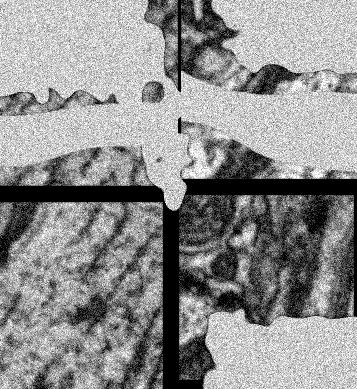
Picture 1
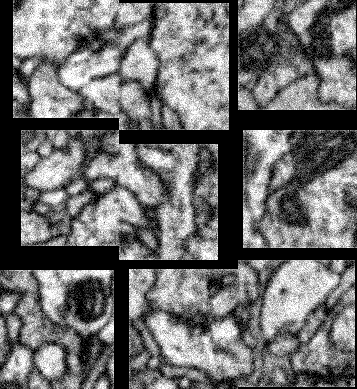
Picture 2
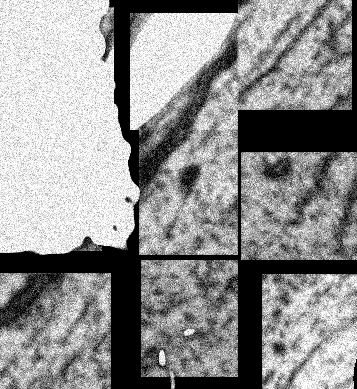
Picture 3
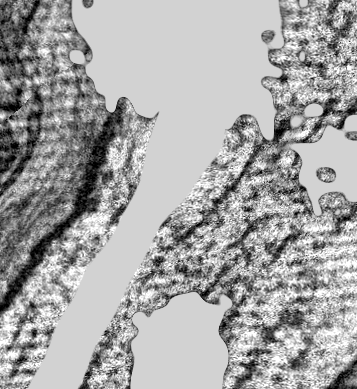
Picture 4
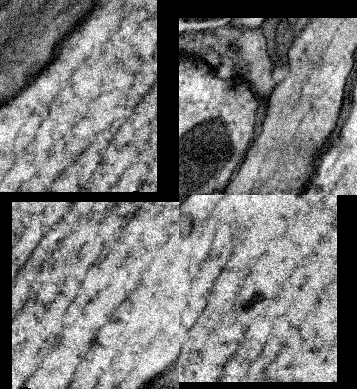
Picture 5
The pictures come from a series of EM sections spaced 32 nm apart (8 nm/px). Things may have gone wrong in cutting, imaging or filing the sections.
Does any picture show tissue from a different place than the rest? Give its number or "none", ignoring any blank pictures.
2

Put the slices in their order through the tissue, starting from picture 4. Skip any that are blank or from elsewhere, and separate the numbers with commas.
4, 5, 1, 3

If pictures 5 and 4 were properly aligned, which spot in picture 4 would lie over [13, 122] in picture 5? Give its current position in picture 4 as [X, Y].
[7, 331]

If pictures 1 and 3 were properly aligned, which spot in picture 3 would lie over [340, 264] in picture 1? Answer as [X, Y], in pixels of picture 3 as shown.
[202, 76]

